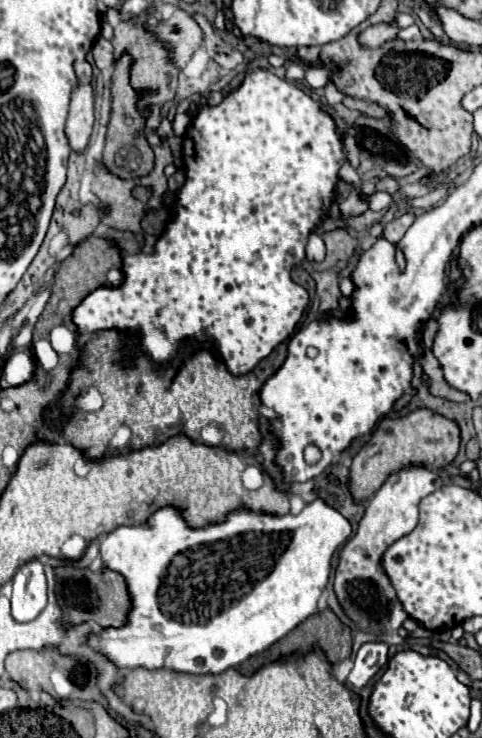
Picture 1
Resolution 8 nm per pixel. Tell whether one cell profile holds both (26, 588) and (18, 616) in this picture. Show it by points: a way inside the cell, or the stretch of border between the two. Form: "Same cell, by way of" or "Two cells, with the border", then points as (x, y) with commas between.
Same cell, by way of (39, 602)

